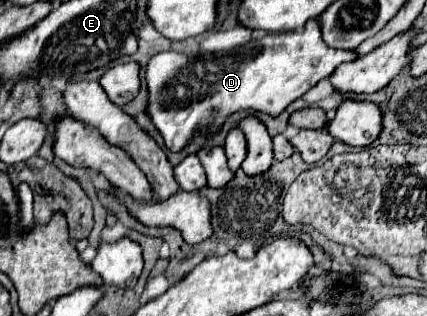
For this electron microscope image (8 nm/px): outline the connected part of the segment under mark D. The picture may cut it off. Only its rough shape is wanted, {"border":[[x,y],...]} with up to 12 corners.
{"border":[[319,16],[227,52],[159,52],[147,110],[177,152],[241,108],[277,116],[355,50]]}

